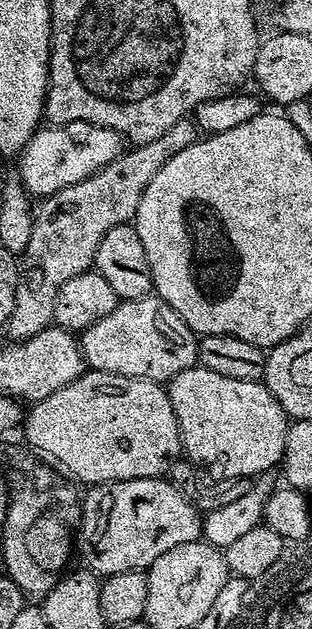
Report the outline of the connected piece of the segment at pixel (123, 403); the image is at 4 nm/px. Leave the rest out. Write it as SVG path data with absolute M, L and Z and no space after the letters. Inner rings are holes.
M91 369L85 370L76 380L60 388L56 393L51 393L45 400L38 400L31 404L32 412L27 412L26 418L22 423L24 431L23 442L27 444L33 452L41 451L44 455L49 455L52 459L57 459L70 474L76 479L81 479L87 485L102 483L114 483L119 479L155 479L163 476L171 468L177 459L181 458L182 448L180 446L180 430L178 421L174 417L174 409L170 405L170 397L167 390L161 384L152 383L149 379L135 379L134 377L122 377L114 373L102 373Z

